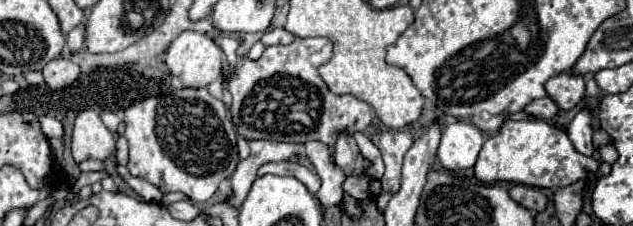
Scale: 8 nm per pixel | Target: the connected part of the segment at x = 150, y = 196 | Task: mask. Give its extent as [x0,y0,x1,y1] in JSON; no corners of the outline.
[118,164,162,202]

